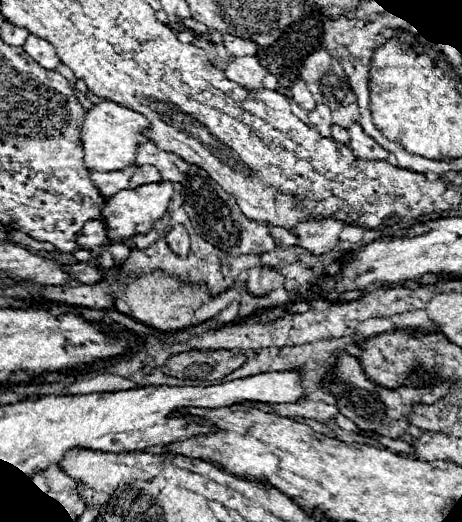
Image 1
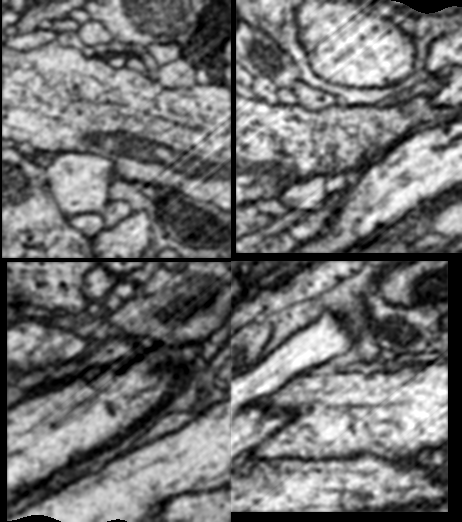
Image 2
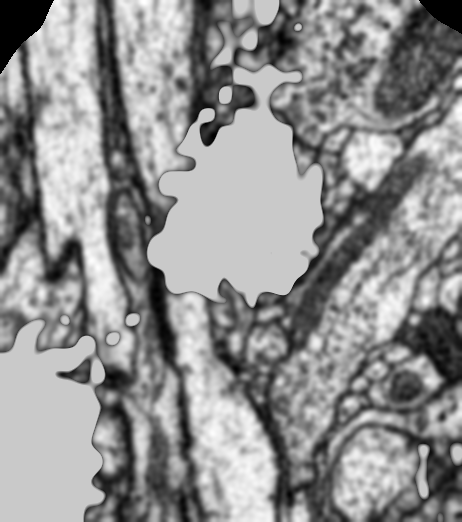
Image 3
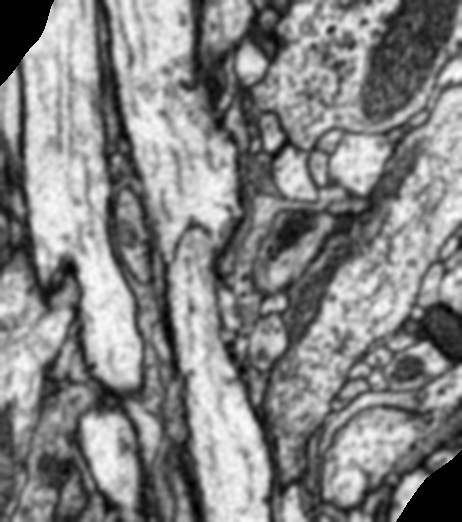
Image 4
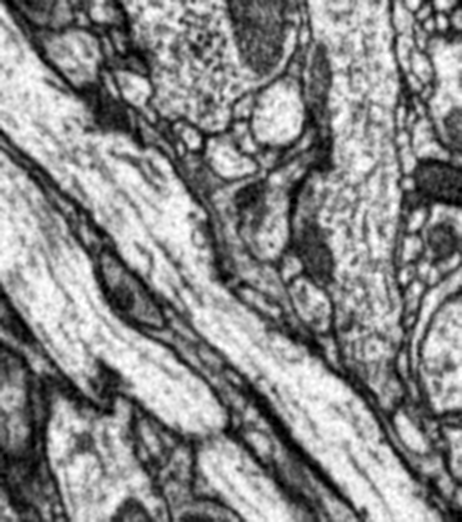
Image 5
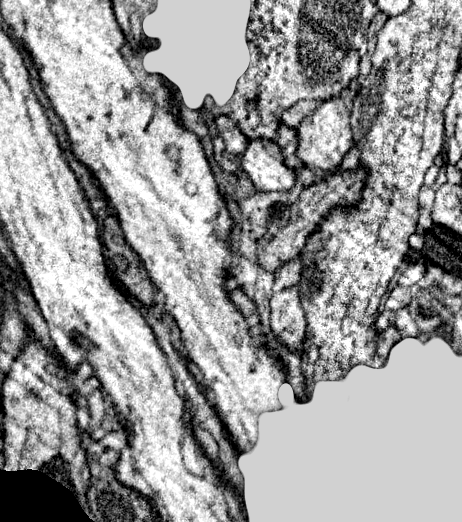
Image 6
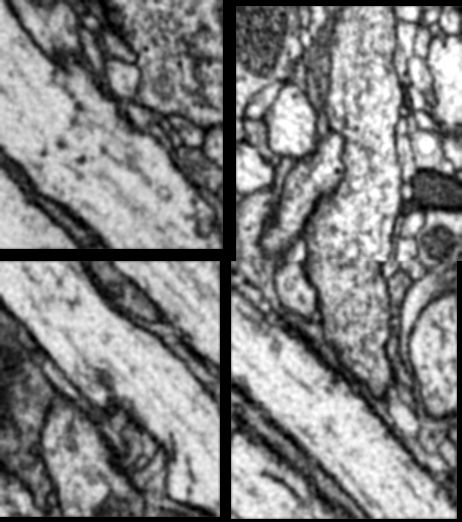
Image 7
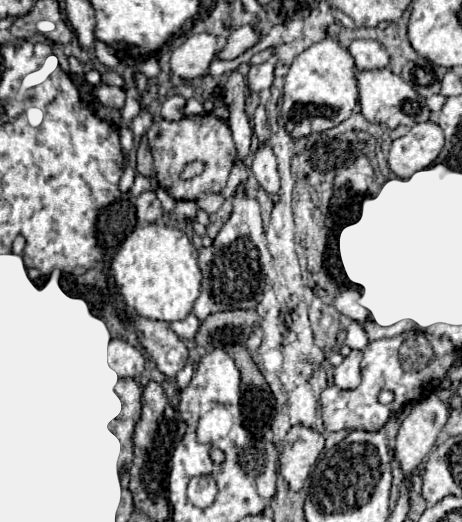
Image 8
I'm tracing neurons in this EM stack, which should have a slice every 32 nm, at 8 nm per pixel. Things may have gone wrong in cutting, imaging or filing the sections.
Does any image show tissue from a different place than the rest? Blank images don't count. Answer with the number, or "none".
8

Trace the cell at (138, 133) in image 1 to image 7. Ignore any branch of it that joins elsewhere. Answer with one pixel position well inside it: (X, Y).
(292, 120)

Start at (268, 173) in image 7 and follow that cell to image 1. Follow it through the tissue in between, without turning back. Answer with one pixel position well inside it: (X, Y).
(128, 212)

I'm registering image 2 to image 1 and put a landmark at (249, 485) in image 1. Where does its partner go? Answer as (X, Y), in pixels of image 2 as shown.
(336, 457)

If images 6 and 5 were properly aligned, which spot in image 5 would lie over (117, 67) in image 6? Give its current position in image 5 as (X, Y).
(66, 105)

